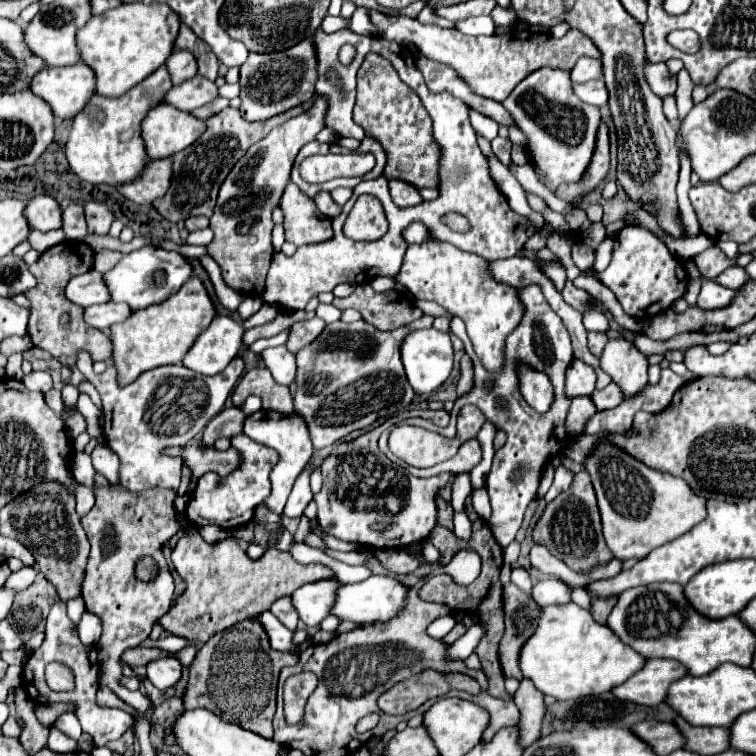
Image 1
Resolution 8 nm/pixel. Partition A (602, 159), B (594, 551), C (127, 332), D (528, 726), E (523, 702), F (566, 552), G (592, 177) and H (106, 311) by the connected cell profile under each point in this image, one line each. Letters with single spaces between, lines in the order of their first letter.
A G
B F
C
D E
H

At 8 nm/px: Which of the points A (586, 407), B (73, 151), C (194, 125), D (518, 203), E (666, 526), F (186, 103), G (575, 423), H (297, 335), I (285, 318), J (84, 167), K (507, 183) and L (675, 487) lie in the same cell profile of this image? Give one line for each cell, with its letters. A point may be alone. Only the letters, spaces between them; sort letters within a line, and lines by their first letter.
A G
B J
C
D K
E L
F
H
I

